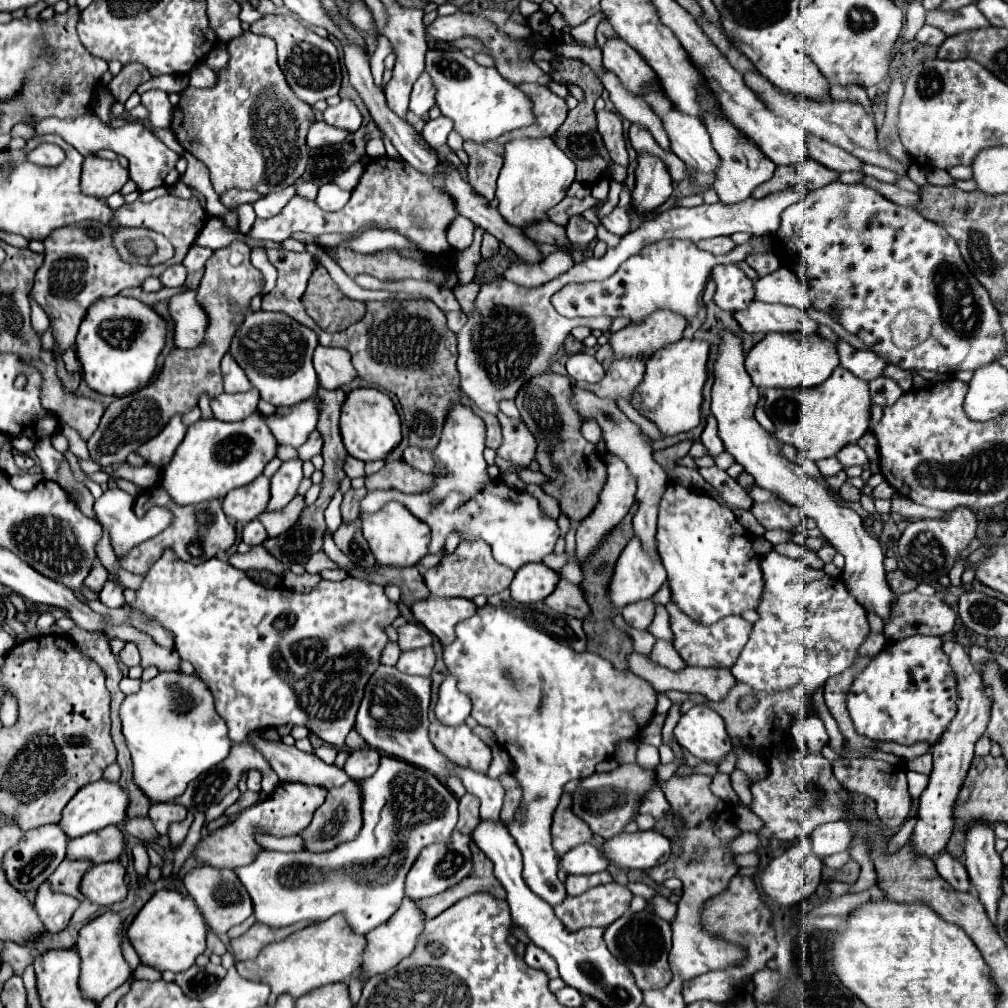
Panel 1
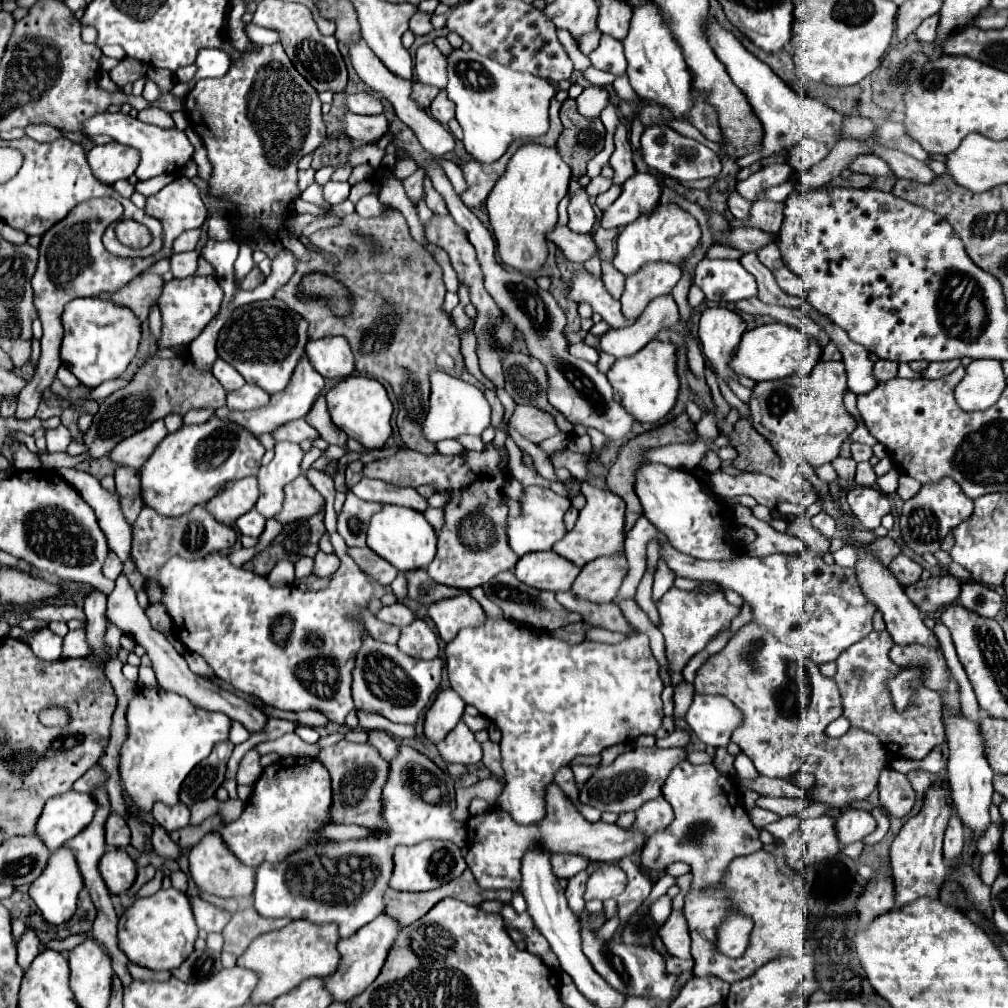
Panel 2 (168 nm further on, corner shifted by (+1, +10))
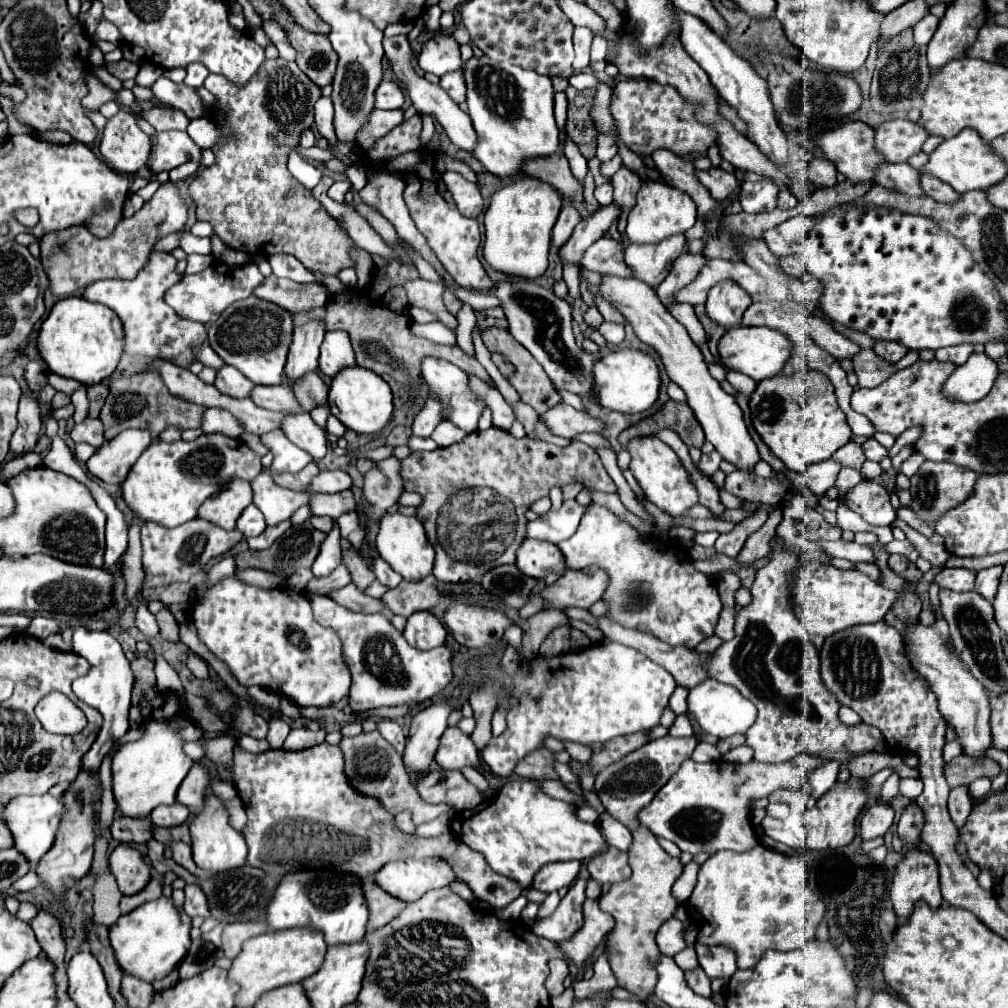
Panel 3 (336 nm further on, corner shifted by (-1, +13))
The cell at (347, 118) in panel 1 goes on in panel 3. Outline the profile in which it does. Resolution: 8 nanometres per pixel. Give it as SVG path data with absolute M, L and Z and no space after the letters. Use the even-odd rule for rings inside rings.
M382 81L376 89L376 101L374 101L374 107L376 109L400 109L402 103L404 103L404 93L402 89L398 87L398 83L394 81Z

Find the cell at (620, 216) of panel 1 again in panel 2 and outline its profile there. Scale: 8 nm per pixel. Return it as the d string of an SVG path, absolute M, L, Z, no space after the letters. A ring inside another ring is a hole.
M612 186L610 190L598 194L598 198L596 198L596 206L598 206L600 210L606 210L606 208L620 196L620 190L622 190L620 186Z

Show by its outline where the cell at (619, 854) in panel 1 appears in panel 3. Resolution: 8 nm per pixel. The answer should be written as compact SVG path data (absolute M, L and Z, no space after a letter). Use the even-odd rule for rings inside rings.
M510 781L506 783L496 797L486 799L484 803L488 803L482 811L476 813L458 813L454 817L452 829L456 835L460 835L460 839L474 851L482 853L486 863L500 875L516 881L522 889L532 885L534 875L538 873L538 869L546 863L552 861L568 861L568 859L586 859L586 857L594 857L602 851L608 849L608 841L606 837L600 833L596 823L584 823L576 817L576 809L564 801L552 799L550 795L546 795L540 785L536 781Z

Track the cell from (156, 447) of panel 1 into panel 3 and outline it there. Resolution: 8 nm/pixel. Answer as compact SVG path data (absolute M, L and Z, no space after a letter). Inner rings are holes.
M126 429L112 441L104 443L88 461L86 467L94 477L106 483L122 483L138 457L154 441L148 429Z

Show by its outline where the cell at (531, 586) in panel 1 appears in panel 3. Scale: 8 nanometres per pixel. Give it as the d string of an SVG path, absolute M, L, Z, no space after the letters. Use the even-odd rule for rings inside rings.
M526 539L516 555L516 567L534 579L544 579L550 573L564 573L566 563L562 551L546 541Z

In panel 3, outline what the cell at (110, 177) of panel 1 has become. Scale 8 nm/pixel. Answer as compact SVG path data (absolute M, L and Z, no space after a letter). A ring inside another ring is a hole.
M118 111L118 115L106 123L100 155L112 171L132 175L142 169L150 157L150 137L136 125L132 115Z

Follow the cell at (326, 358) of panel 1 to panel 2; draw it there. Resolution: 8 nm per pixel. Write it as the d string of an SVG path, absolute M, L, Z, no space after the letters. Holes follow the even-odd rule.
M342 336L312 340L306 346L306 354L324 378L346 378L354 374L354 356L350 344Z

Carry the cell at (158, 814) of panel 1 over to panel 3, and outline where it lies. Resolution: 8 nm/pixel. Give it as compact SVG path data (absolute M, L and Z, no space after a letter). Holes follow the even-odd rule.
M174 803L174 805L160 805L150 813L150 819L154 825L158 827L174 827L174 825L182 825L186 819L190 817L190 809Z

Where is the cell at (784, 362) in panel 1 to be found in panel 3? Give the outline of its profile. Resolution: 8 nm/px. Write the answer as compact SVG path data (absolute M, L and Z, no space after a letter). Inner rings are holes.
M734 327L734 331L726 331L724 337L720 339L718 353L720 353L722 363L728 369L736 369L736 371L752 377L754 381L762 381L762 379L770 379L770 377L776 377L782 373L786 361L794 353L794 343L790 341L790 337L780 335L776 329Z

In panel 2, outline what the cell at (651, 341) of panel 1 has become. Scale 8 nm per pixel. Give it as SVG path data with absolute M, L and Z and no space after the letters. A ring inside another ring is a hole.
M650 262L644 270L626 278L624 294L620 298L622 312L626 318L638 318L648 302L662 294L670 294L680 280L680 268L668 262Z

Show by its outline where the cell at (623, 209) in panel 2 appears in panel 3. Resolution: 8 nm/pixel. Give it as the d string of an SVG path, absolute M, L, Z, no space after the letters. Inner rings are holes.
M610 203L606 207L600 207L596 213L584 217L576 229L574 229L574 235L562 245L560 249L560 259L566 259L566 261L572 261L576 265L580 265L580 257L582 257L582 251L586 247L590 247L594 241L598 241L600 237L604 237L604 233L618 223L622 215L622 207L616 205L616 203Z

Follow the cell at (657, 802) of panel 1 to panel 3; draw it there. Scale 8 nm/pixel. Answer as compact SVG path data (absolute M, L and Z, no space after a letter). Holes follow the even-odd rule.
M644 825L634 831L634 843L628 851L628 863L632 865L632 877L626 883L616 883L610 887L608 895L600 897L600 909L610 913L616 921L612 933L608 935L606 951L610 967L620 983L620 987L638 995L646 1001L648 993L654 989L654 971L642 967L642 959L654 959L658 955L658 945L654 939L658 927L670 919L678 907L670 889L680 877L682 865L678 859L670 857L658 843L658 837Z

